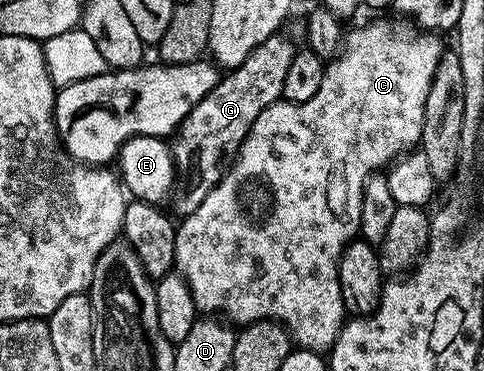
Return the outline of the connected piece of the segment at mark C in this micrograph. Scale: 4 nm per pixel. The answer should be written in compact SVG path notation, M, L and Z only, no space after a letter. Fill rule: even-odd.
M381 16L378 22L373 22L370 26L361 26L358 30L353 30L344 35L343 45L336 58L332 59L326 65L325 75L323 76L323 84L319 84L319 92L315 92L315 96L311 96L311 100L306 102L286 102L278 100L270 104L267 108L263 108L263 112L259 112L259 116L255 120L255 124L251 124L251 132L247 132L247 136L243 140L243 144L235 152L235 157L230 161L225 174L221 178L221 182L215 188L211 188L211 192L207 192L207 200L203 200L203 204L199 204L199 208L195 208L195 212L184 215L180 219L177 226L177 235L175 236L175 270L184 278L185 283L191 288L191 296L195 300L198 311L205 316L224 316L230 323L233 324L248 324L251 322L258 322L264 318L272 318L273 321L281 323L286 330L289 331L290 339L300 349L316 350L318 352L328 352L333 349L335 340L339 336L342 326L347 321L347 311L343 304L343 292L339 292L339 260L341 253L345 251L346 246L358 237L361 228L361 205L363 204L363 190L365 188L365 181L369 179L371 174L384 171L386 167L397 161L402 154L412 151L414 147L421 141L421 133L423 132L423 108L427 104L427 92L431 92L431 80L435 80L435 68L439 68L439 60L443 53L443 45L436 33L426 32L418 28L412 21L397 20L401 22L392 22L391 19L385 18L389 16Z

